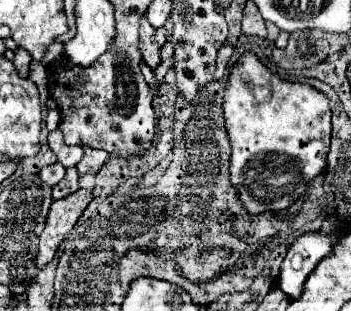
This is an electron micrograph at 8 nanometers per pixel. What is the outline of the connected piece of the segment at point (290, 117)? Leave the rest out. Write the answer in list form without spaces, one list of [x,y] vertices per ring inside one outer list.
[[[243,53],[231,67],[225,87],[225,127],[231,141],[231,183],[237,189],[247,213],[259,215],[265,211],[283,211],[295,203],[311,179],[323,173],[327,165],[329,137],[331,137],[331,111],[329,99],[309,85],[289,83],[273,75],[253,53]]]

